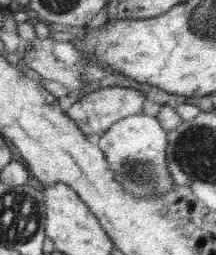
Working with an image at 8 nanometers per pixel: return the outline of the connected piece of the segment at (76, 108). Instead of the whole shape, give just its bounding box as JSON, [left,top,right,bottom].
[67,88,146,136]

